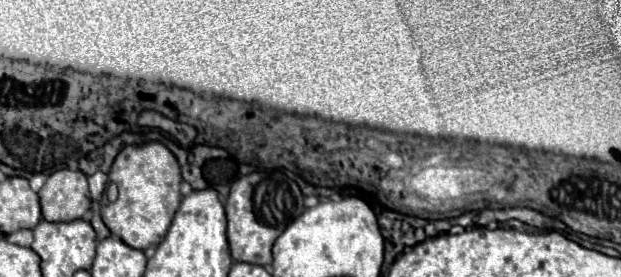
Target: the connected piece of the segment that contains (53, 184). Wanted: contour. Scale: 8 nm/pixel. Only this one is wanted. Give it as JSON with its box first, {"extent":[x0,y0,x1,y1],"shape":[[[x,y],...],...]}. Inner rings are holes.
{"extent":[38,170,92,222],"shape":[[[74,170],[54,172],[38,194],[42,216],[48,222],[80,220],[92,204],[86,176]]]}

